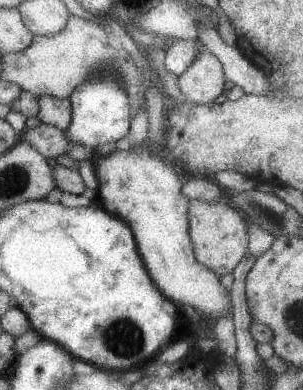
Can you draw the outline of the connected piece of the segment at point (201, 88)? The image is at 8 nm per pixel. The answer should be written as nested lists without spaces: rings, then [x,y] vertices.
[[[200,42],[198,46],[200,48],[192,64],[177,76],[177,86],[183,100],[203,105],[212,103],[224,90],[225,78],[218,59],[207,48],[202,47]]]

